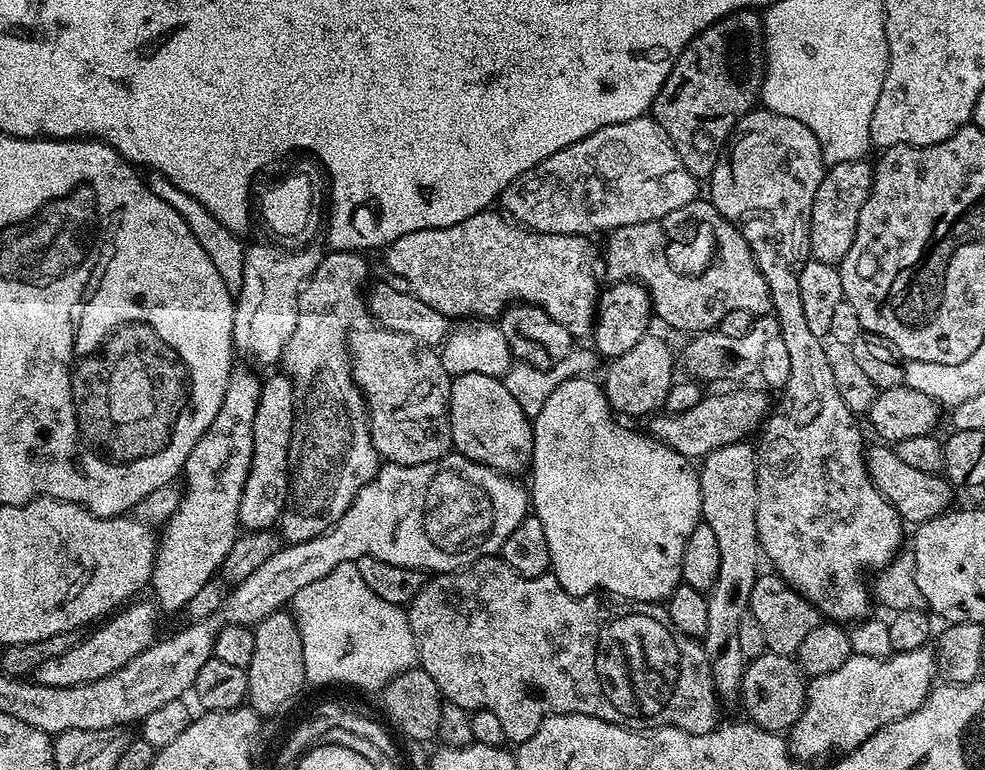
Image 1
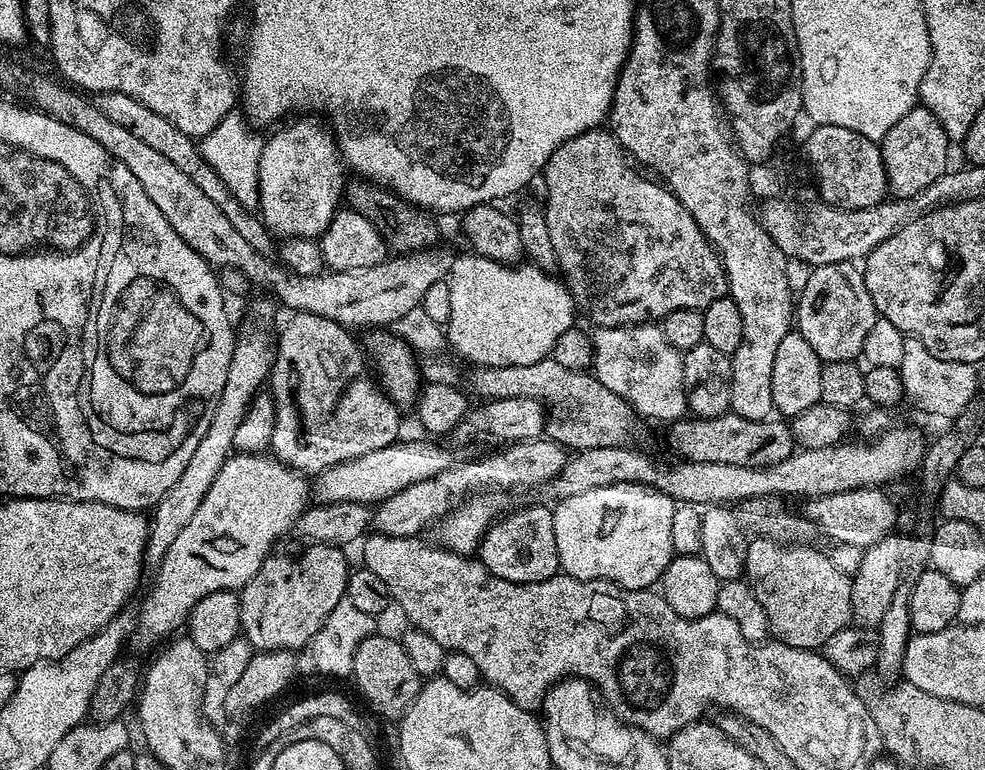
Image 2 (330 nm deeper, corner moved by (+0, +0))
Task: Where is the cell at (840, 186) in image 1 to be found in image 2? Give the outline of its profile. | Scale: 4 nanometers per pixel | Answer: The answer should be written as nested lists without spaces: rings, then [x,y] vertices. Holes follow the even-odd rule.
[[[921,104],[902,114],[902,118],[898,118],[898,122],[894,122],[890,130],[886,130],[879,145],[888,179],[888,191],[897,200],[918,194],[949,167],[948,152],[952,147],[951,141],[941,123]]]

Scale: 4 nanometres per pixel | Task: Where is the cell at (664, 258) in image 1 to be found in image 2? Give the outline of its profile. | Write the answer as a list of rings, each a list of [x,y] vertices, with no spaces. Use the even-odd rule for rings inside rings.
[[[593,130],[583,132],[558,146],[554,154],[548,159],[548,164],[543,170],[542,181],[548,187],[548,200],[544,204],[544,213],[546,214],[546,226],[550,229],[550,242],[554,245],[554,254],[558,265],[559,275],[568,286],[568,292],[576,302],[576,307],[581,313],[584,312],[593,320],[593,325],[602,328],[617,328],[627,324],[646,324],[650,318],[663,318],[669,316],[674,310],[683,308],[703,309],[710,306],[710,302],[718,302],[718,298],[728,295],[728,275],[724,273],[724,264],[720,261],[720,254],[713,248],[712,243],[702,234],[698,222],[678,202],[678,198],[663,183],[655,179],[647,180],[644,176],[639,176],[635,172],[635,167],[627,168],[624,165],[626,153],[620,146],[619,140],[608,130]]]

